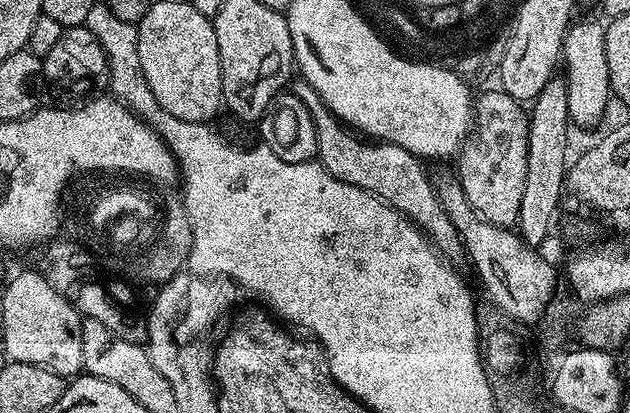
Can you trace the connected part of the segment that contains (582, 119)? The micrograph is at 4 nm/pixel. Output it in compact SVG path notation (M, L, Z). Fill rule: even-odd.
M592 18L573 21L564 37L562 70L568 84L568 117L571 125L596 126L604 118L610 102L610 68L606 68L605 23Z

